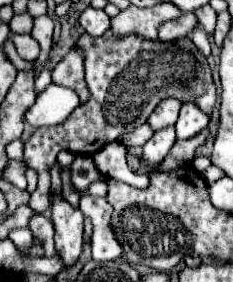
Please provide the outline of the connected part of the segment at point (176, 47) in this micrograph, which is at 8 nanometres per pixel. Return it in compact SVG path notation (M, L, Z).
M110 29L102 37L92 37L88 33L80 35L74 45L82 49L86 85L92 93L86 105L72 111L66 123L58 127L36 129L36 133L24 145L24 157L28 167L38 172L36 191L30 195L30 207L34 213L44 213L50 207L50 169L56 163L58 151L66 149L74 155L94 155L106 143L120 141L120 137L150 117L154 107L174 97L180 103L192 101L206 115L212 113L216 103L216 85L212 81L212 69L208 59L196 49L190 37L180 37L176 41L150 41L140 35L118 37Z

